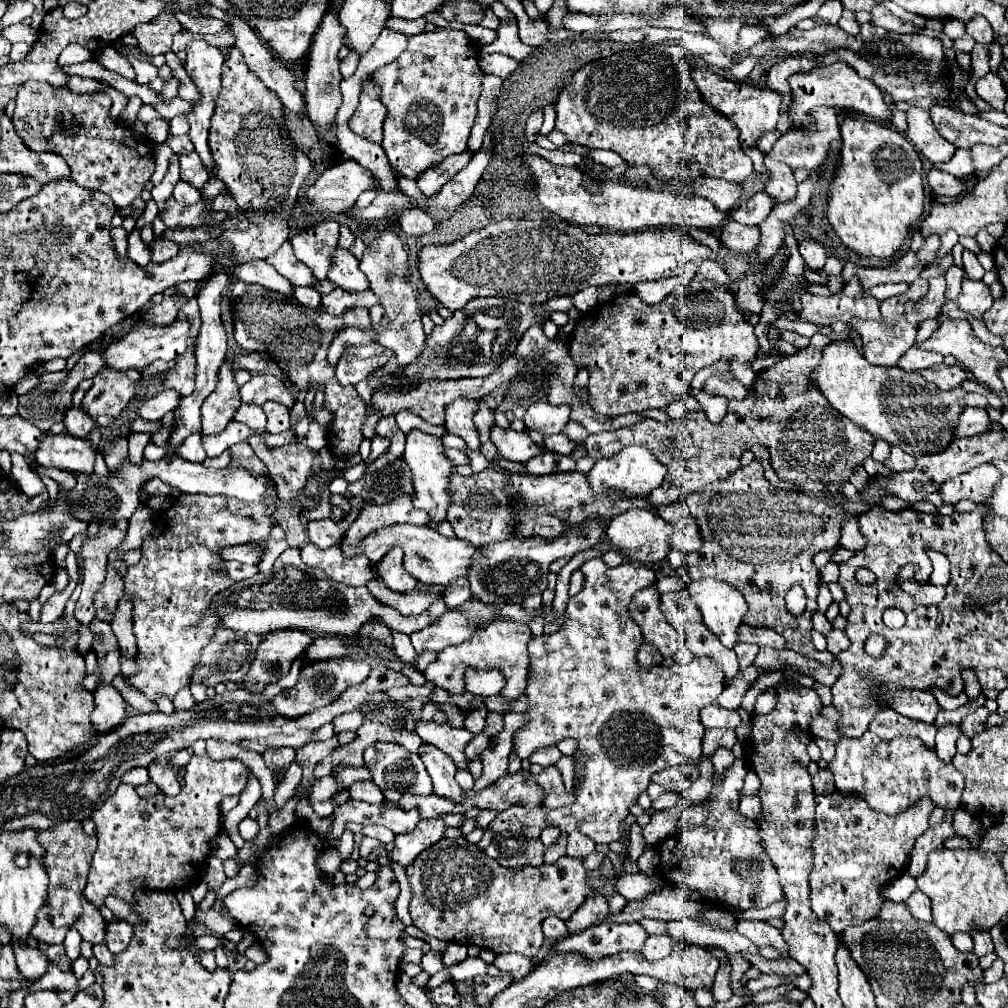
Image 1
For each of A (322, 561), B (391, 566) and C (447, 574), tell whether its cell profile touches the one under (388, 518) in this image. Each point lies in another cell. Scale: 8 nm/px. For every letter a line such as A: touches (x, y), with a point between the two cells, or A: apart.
A: touches (344, 556)
B: apart
C: touches (389, 525)

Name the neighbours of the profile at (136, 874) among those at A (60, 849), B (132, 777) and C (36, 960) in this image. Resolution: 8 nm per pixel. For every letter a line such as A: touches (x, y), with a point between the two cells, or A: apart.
A: touches (89, 865)
B: touches (129, 784)
C: apart

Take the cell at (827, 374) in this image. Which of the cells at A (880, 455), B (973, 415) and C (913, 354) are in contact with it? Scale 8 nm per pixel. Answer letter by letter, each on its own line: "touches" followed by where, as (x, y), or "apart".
A: touches (884, 440)
B: touches (957, 425)
C: touches (906, 370)

